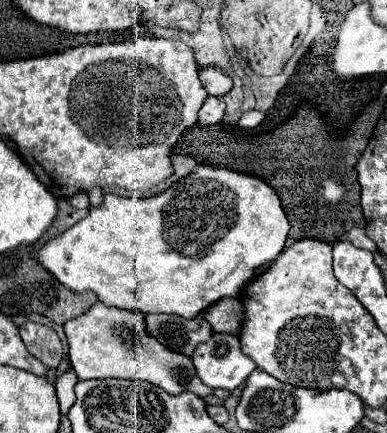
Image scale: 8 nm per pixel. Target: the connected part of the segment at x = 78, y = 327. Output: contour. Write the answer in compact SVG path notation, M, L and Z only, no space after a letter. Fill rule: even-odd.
M95 303L91 311L67 321L63 325L65 337L69 343L69 359L79 379L105 379L105 377L123 377L123 379L141 379L149 381L169 395L179 395L191 391L201 399L213 395L213 389L203 385L195 373L193 361L181 353L169 351L157 339L145 333L145 321L141 313L123 311L117 307L107 307Z

